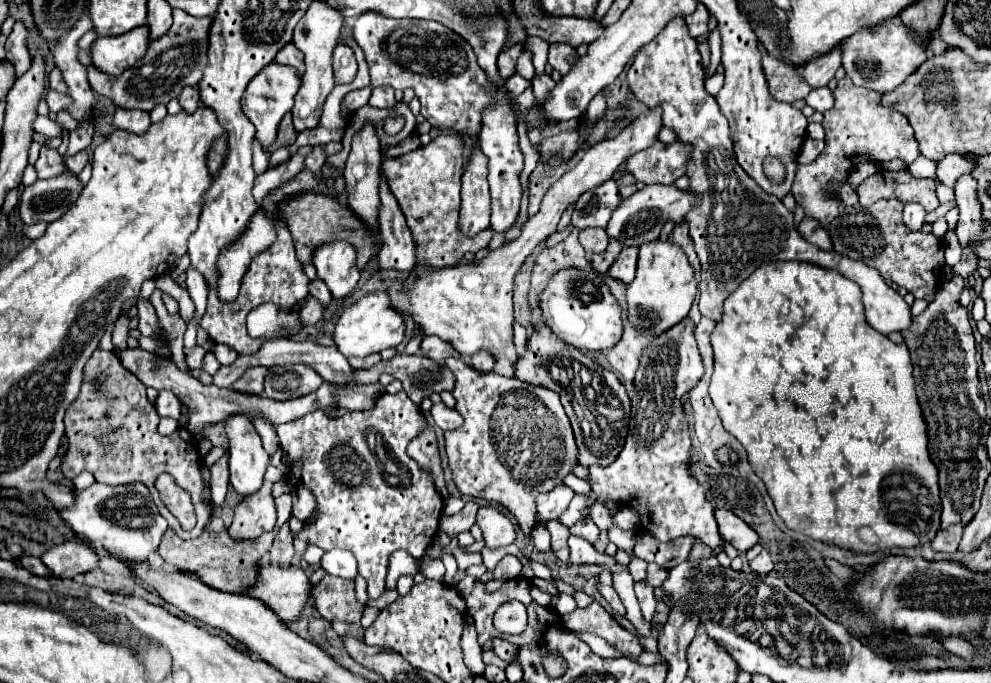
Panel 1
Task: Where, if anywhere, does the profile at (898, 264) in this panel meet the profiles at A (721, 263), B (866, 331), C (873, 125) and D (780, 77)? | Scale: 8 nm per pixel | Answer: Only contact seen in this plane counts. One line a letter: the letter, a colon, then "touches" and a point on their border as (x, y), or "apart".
A: touches (869, 265)
B: apart
C: touches (834, 217)
D: apart

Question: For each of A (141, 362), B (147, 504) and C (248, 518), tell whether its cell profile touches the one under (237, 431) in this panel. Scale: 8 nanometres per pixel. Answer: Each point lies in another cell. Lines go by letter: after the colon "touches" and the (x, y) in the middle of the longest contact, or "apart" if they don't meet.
A: touches (238, 412)
B: apart
C: touches (254, 492)

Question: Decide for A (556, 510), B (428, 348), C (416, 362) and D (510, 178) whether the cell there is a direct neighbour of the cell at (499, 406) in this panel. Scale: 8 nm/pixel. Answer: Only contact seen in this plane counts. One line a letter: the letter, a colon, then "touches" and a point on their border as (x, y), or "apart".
A: touches (542, 493)
B: touches (449, 356)
C: touches (452, 374)
D: apart

